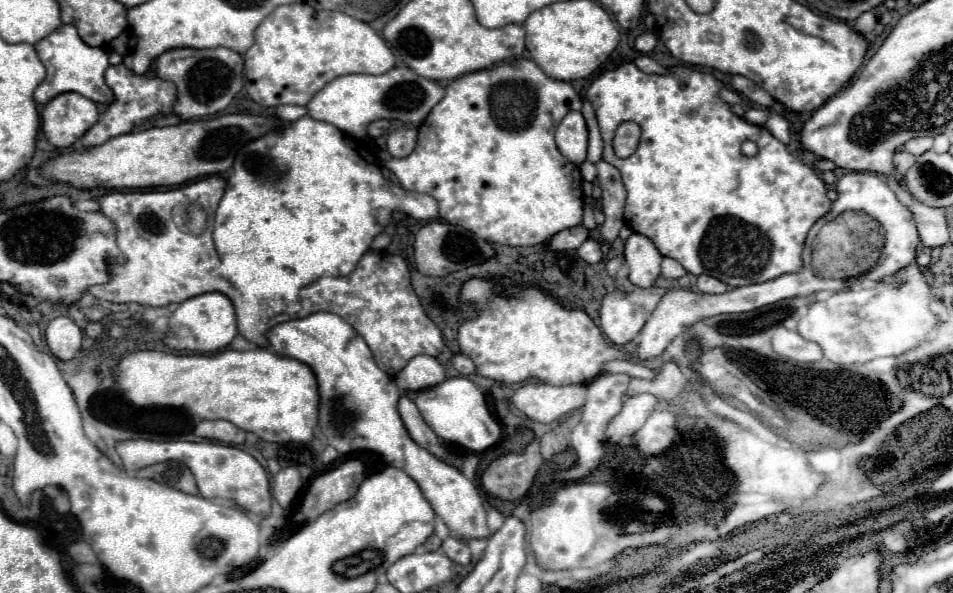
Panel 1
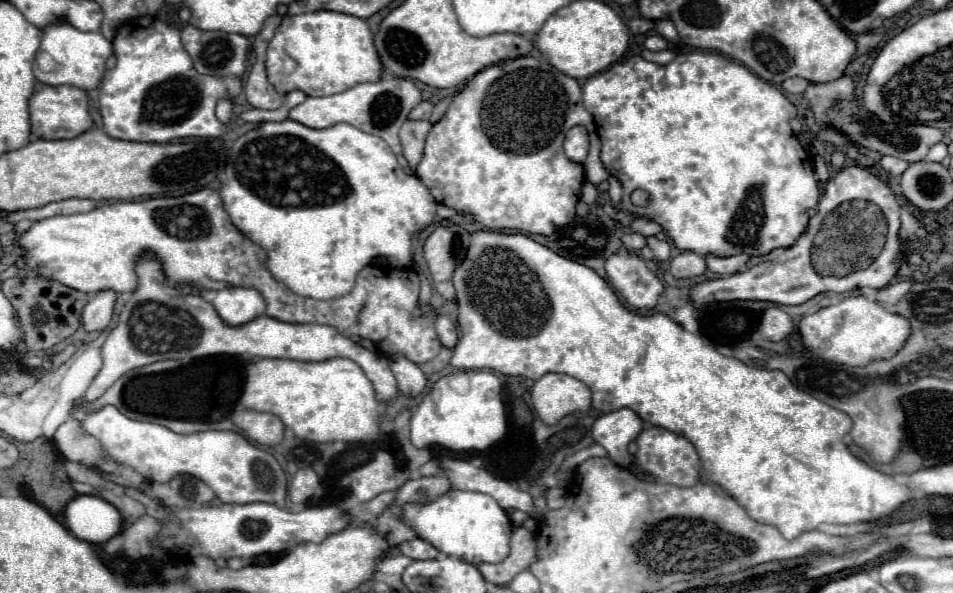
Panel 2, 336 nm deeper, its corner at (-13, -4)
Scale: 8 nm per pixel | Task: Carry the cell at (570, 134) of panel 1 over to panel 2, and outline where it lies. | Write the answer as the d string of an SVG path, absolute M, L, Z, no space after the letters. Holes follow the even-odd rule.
M573 127L567 131L565 137L565 155L575 161L575 163L583 163L587 153L589 153L589 133L585 127Z

